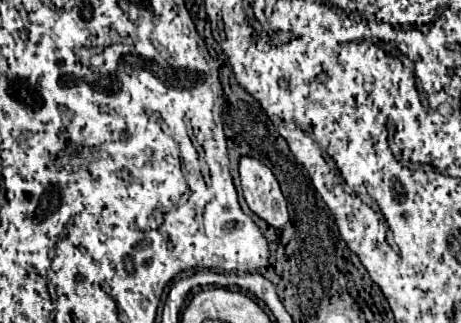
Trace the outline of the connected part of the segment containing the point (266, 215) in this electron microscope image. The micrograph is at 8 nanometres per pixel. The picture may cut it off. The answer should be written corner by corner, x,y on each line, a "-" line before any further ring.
254,157
240,159
240,181
248,207
270,227
284,227
290,221
286,199
272,171

